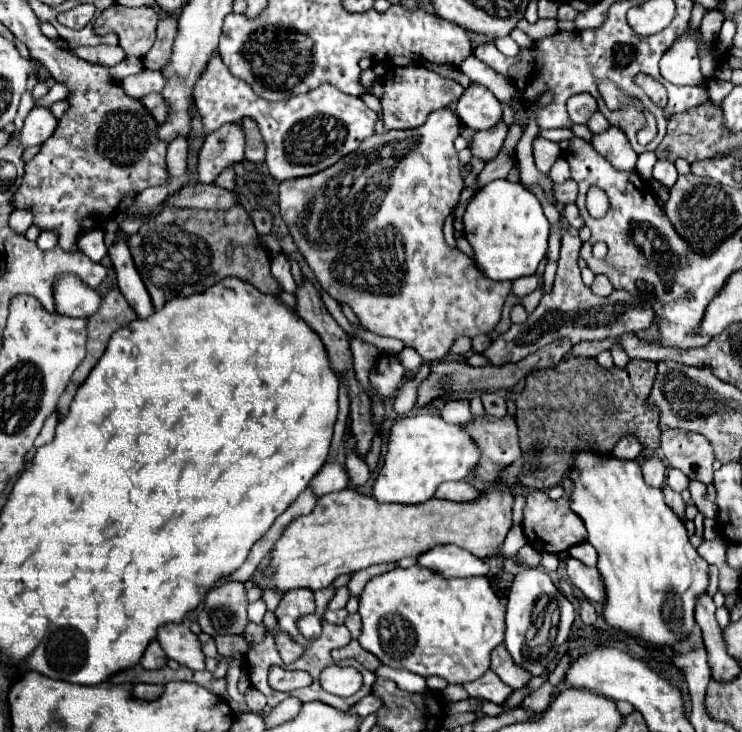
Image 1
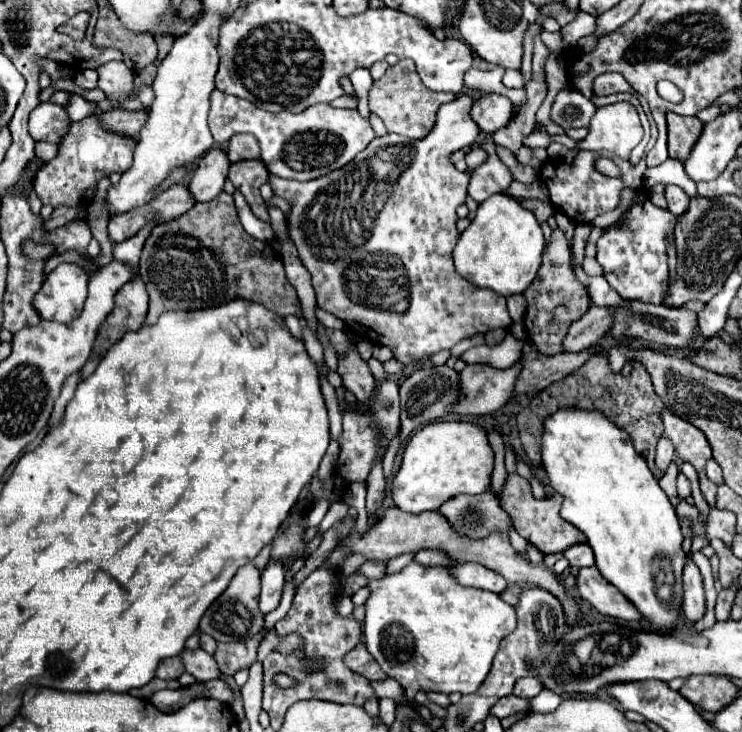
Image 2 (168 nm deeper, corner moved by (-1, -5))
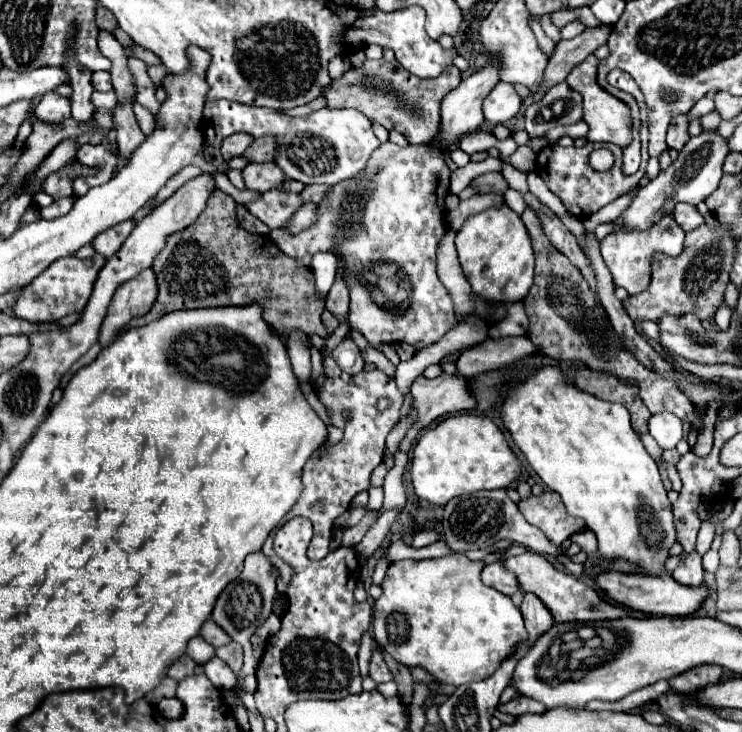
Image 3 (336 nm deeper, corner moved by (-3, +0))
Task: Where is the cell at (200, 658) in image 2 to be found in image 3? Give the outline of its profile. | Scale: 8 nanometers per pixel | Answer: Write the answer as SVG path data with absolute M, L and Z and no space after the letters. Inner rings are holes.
M211 657L207 663L203 663L203 669L217 689L229 689L237 681L237 675L219 657Z

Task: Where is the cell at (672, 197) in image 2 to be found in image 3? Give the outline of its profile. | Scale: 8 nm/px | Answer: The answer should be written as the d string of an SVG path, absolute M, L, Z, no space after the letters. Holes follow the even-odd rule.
M677 205L677 209L673 209L673 217L685 231L693 231L703 223L703 215L697 211L695 205Z

